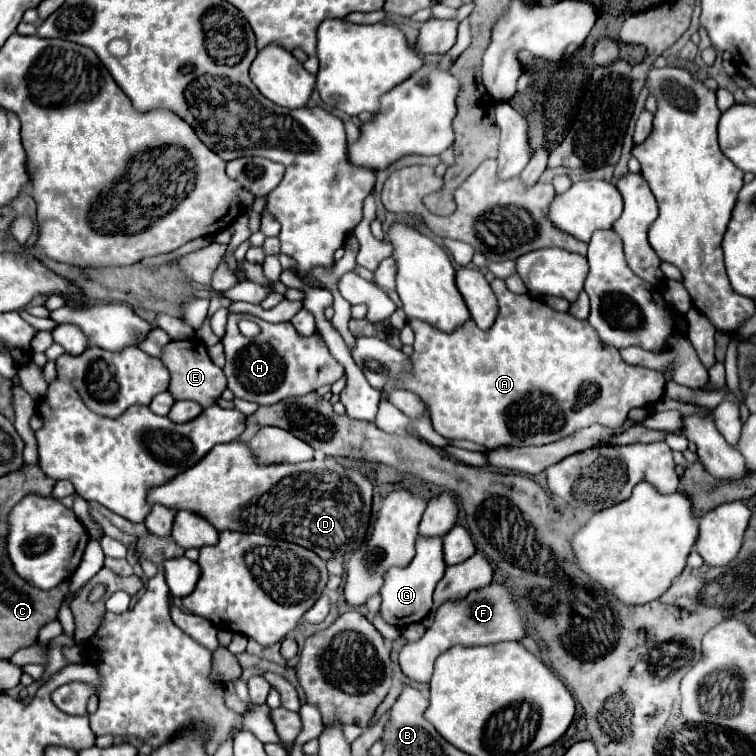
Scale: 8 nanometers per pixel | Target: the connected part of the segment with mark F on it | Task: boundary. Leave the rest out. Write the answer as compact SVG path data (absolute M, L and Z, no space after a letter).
M488 584L486 588L470 592L462 602L444 602L436 610L436 620L426 634L416 640L408 642L400 652L400 668L402 672L416 680L416 682L430 682L434 662L440 652L450 650L452 646L480 646L480 644L496 644L506 640L522 640L528 632L524 628L522 616L518 606L514 604L514 596L504 584Z

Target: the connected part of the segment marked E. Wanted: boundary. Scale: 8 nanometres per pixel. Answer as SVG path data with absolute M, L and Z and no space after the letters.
M188 338L188 340L172 340L166 344L164 354L162 354L162 362L166 364L166 368L170 370L170 386L168 392L176 398L176 400L194 400L198 404L202 404L204 408L216 404L216 398L222 394L222 390L226 388L226 376L222 372L222 368L218 368L208 352L206 352L206 344L200 338Z

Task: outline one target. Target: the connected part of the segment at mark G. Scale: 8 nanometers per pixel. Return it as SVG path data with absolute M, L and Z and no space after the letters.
M418 536L414 560L404 568L390 568L390 572L386 572L384 576L384 586L380 590L382 594L380 612L384 620L396 628L422 622L432 608L432 594L438 580L442 580L444 572L446 572L446 562L444 562L444 552L442 552L442 538Z

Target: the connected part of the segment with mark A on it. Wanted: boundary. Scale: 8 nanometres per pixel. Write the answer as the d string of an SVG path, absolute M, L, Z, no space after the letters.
M496 278L490 286L498 300L498 316L486 332L474 322L464 322L454 332L442 332L422 320L408 320L408 326L416 336L414 352L410 354L412 368L390 380L384 388L384 392L390 392L390 388L404 386L418 394L430 406L434 430L444 438L470 440L484 448L524 446L520 442L550 444L554 440L526 438L560 440L592 424L620 428L632 408L654 406L664 396L664 376L644 366L626 364L614 346L600 340L588 320L578 320L568 312L554 312L542 300L528 294L512 294L504 280Z

